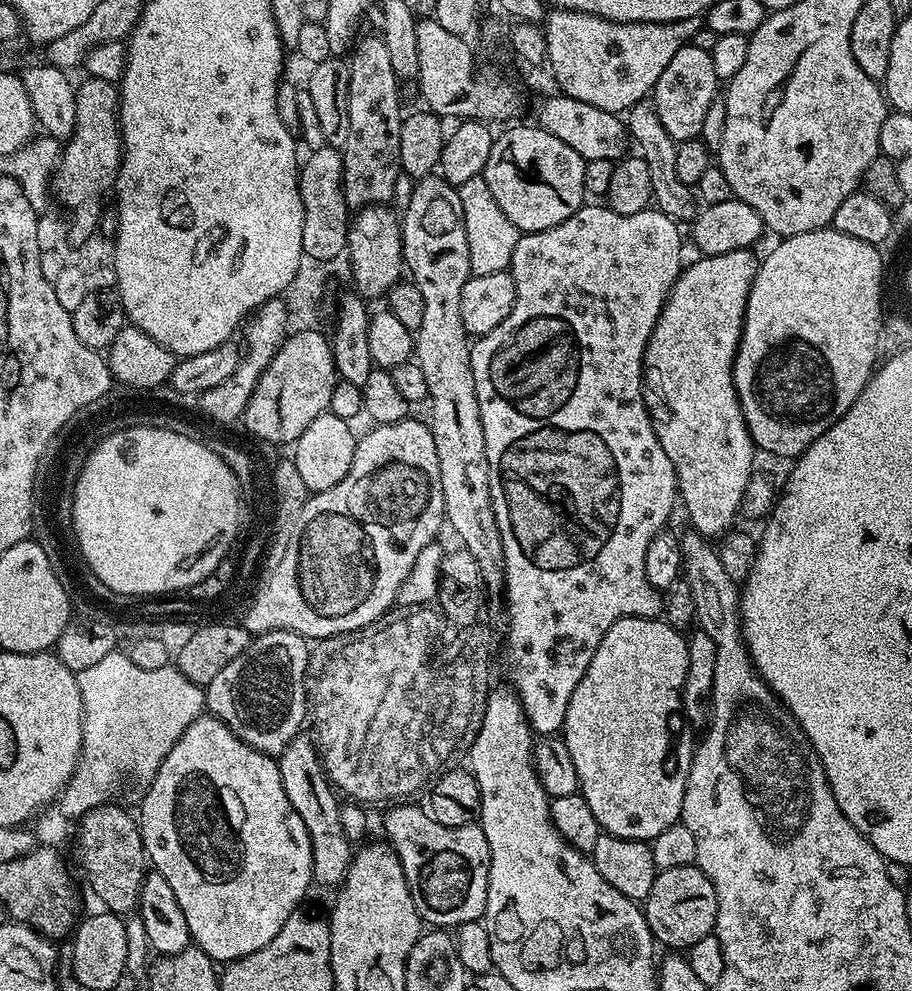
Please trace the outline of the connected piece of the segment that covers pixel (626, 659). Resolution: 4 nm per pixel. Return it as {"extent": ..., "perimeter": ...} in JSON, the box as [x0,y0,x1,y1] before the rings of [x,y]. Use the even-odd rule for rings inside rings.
{"extent":[562,616,694,842],"perimeter":[[[627,616],[606,630],[582,682],[574,686],[562,739],[578,774],[579,795],[586,798],[586,806],[594,810],[594,818],[609,836],[650,842],[666,826],[680,820],[694,751],[694,739],[684,729],[682,693],[687,669],[688,641],[683,631],[676,631],[660,618]]]}

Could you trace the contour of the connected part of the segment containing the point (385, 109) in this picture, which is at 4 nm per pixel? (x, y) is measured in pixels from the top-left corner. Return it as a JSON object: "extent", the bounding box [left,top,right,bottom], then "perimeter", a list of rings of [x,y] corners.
{"extent":[342,35,404,210],"perimeter":[[[361,35],[350,53],[348,65],[350,66],[350,106],[348,107],[348,129],[350,130],[350,135],[346,137],[346,146],[342,149],[344,154],[344,197],[346,198],[349,209],[361,210],[370,208],[373,205],[387,205],[392,200],[394,182],[398,182],[398,174],[402,170],[400,166],[400,147],[402,146],[402,122],[404,121],[404,116],[402,115],[402,111],[400,112],[401,85],[398,83],[394,74],[394,66],[390,62],[390,53],[386,50],[386,42],[384,41],[383,35]]]}

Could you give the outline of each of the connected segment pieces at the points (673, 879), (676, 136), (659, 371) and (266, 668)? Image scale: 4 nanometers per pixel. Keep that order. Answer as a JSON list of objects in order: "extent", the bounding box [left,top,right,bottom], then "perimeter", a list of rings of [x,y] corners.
[{"extent":[642,864,718,950],"perimeter":[[[695,864],[690,866],[674,866],[674,870],[659,870],[654,878],[654,886],[650,886],[650,894],[642,901],[644,909],[644,923],[650,926],[653,941],[662,943],[668,950],[686,950],[698,942],[698,938],[706,938],[713,935],[716,927],[716,915],[718,914],[718,902],[716,891],[706,878],[706,874]]]},{"extent":[650,42,718,142],"perimeter":[[[691,42],[684,45],[670,58],[666,70],[652,87],[650,101],[656,108],[657,116],[665,127],[666,134],[675,142],[695,140],[702,130],[702,121],[706,118],[706,110],[710,110],[710,102],[718,99],[718,81],[714,74],[712,53],[698,50]]]},{"extent":[644,248,758,538],"perimeter":[[[747,248],[730,250],[730,254],[703,255],[700,260],[687,265],[668,292],[668,301],[664,304],[662,314],[650,334],[650,342],[644,351],[644,404],[648,408],[648,416],[652,420],[654,434],[658,438],[658,442],[662,442],[662,450],[666,450],[666,458],[670,458],[670,462],[676,471],[678,496],[682,501],[682,508],[684,504],[685,510],[688,511],[688,520],[692,523],[689,525],[705,538],[713,538],[712,536],[716,536],[715,538],[723,537],[735,525],[732,523],[738,520],[742,494],[746,490],[749,478],[754,475],[752,463],[755,462],[756,456],[758,457],[758,449],[752,442],[752,435],[746,426],[744,415],[740,409],[740,399],[736,393],[734,374],[732,373],[732,367],[736,361],[736,347],[740,345],[740,332],[744,328],[746,302],[758,267],[758,256],[755,256],[754,253],[755,251]]]},{"extent":[206,630,310,757],"perimeter":[[[290,630],[261,632],[251,641],[247,650],[234,658],[224,670],[215,675],[206,687],[206,708],[218,717],[242,742],[257,748],[267,756],[279,757],[280,752],[296,736],[301,735],[306,724],[304,680],[307,674],[310,644],[303,636]]]}]

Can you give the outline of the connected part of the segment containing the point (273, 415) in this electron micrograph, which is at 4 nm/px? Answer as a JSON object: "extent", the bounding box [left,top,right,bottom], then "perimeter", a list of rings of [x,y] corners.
{"extent":[242,330,337,445],"perimeter":[[[320,330],[291,333],[285,336],[262,378],[258,378],[258,386],[254,386],[254,394],[250,394],[242,424],[248,427],[250,435],[268,444],[291,445],[302,434],[302,430],[314,422],[314,418],[328,411],[330,394],[334,394],[337,379],[328,336]]]}

